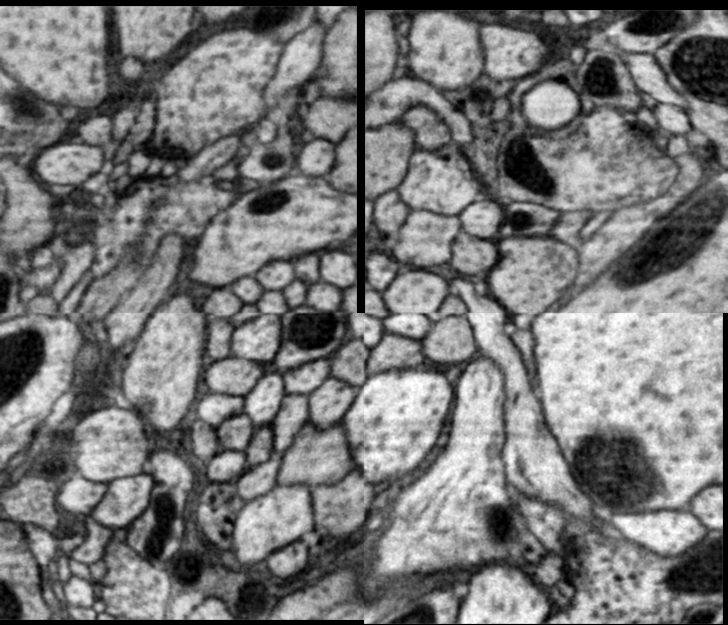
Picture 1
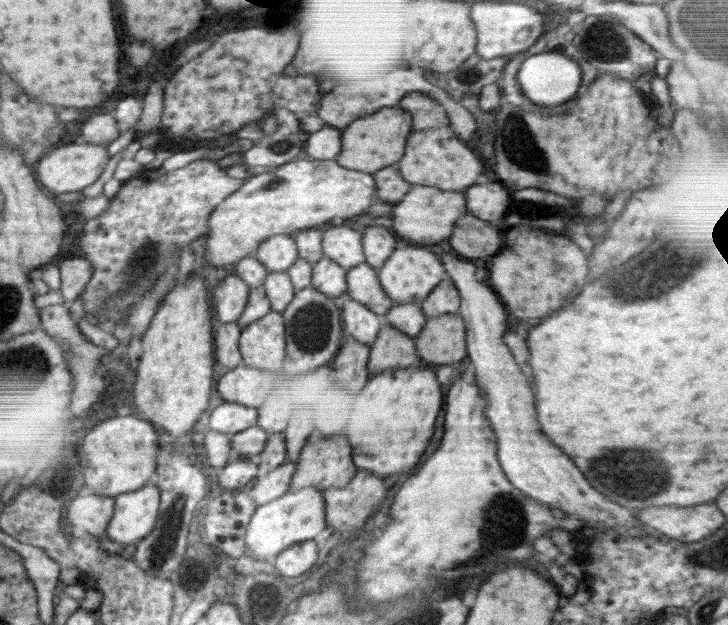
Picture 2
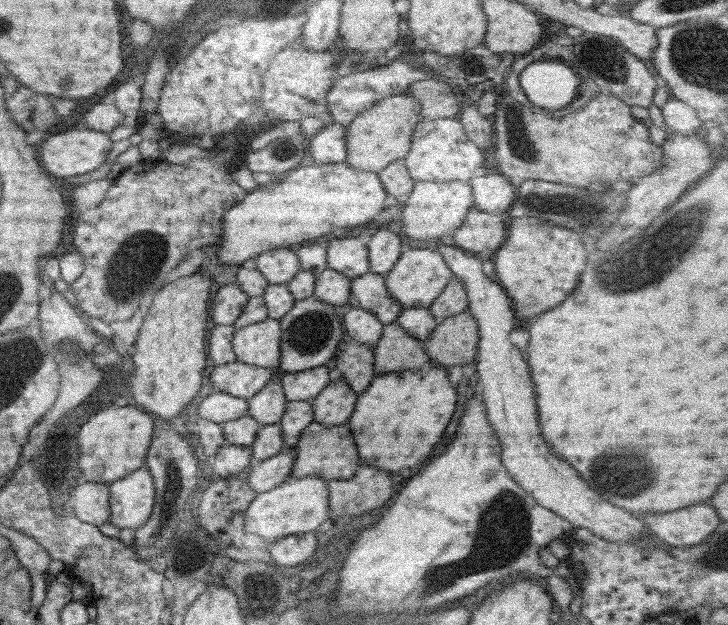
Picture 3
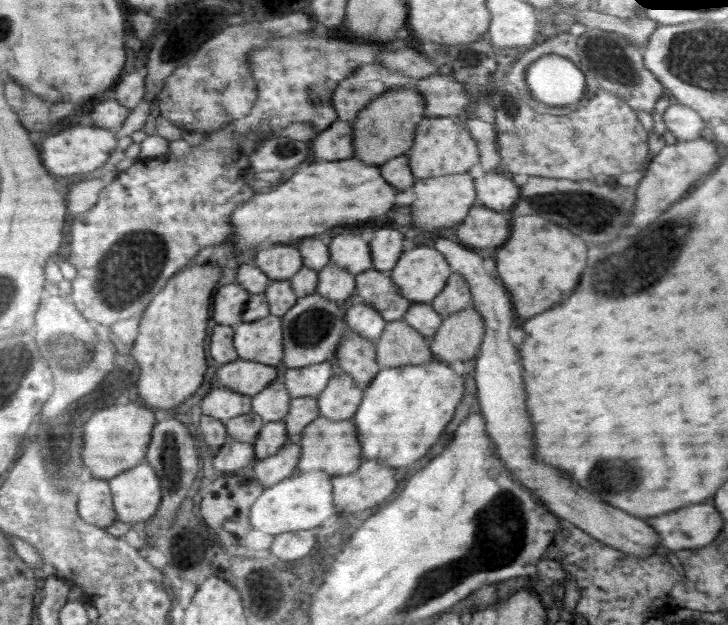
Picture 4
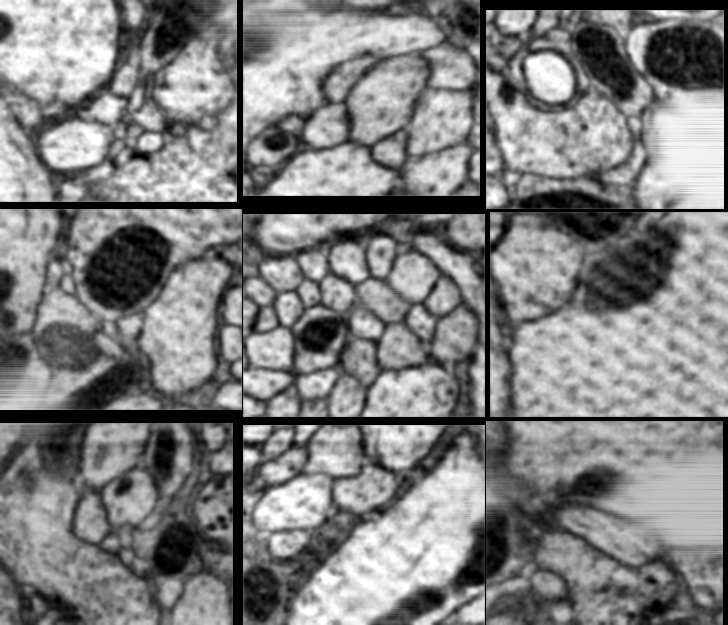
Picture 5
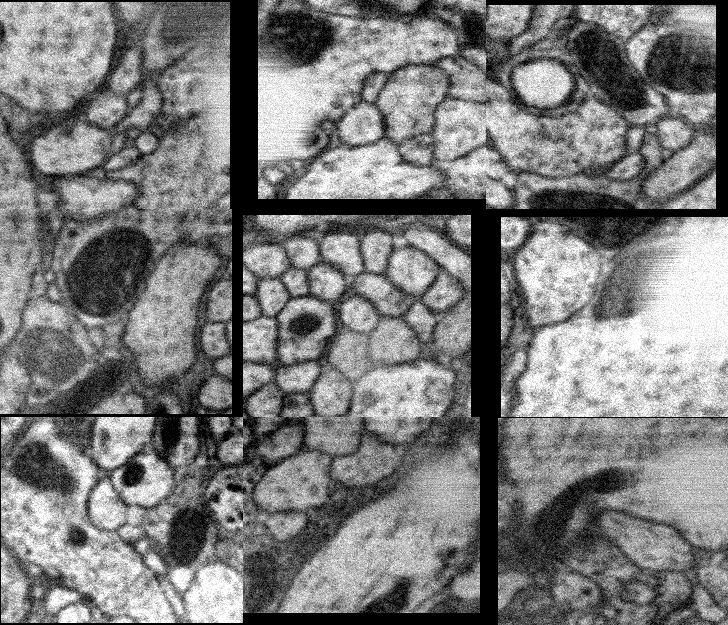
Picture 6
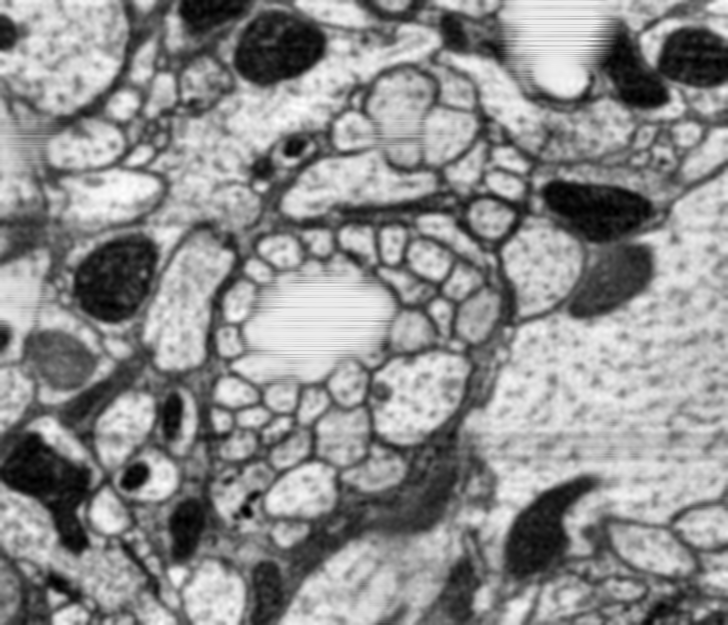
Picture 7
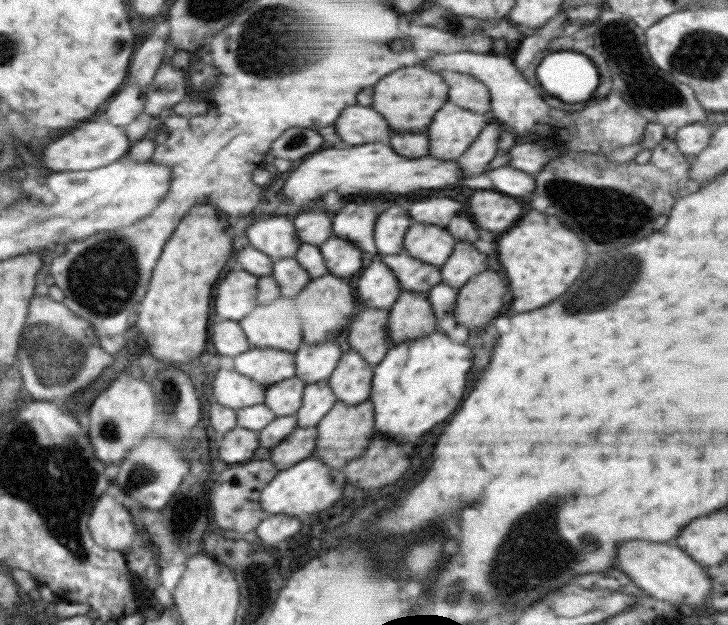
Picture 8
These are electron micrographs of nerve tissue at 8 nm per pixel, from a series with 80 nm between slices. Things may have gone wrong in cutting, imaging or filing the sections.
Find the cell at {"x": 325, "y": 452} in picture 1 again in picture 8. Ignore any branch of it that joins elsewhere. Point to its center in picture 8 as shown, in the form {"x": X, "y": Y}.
{"x": 345, "y": 433}

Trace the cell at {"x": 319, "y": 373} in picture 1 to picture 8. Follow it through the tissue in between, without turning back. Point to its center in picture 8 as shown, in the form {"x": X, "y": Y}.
{"x": 313, "y": 363}

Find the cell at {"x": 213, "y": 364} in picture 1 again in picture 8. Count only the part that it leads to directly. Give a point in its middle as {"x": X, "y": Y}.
{"x": 267, "y": 366}

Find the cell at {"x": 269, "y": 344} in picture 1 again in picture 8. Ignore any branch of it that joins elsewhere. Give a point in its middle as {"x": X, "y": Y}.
{"x": 278, "y": 325}

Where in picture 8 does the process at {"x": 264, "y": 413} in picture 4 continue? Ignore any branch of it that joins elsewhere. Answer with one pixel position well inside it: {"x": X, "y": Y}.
{"x": 285, "y": 399}

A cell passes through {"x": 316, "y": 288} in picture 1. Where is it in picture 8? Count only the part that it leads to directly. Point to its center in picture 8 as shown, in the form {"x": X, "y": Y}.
{"x": 341, "y": 257}

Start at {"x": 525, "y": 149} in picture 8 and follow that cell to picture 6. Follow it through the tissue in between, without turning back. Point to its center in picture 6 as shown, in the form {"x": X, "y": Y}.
{"x": 486, "y": 162}

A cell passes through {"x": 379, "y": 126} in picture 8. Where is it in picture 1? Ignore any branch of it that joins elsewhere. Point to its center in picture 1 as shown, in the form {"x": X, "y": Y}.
{"x": 319, "y": 156}

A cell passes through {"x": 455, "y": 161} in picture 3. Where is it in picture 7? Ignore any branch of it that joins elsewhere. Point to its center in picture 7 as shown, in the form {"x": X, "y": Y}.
{"x": 447, "y": 134}

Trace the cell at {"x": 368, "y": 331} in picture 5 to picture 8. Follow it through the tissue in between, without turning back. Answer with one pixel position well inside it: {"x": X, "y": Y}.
{"x": 379, "y": 287}

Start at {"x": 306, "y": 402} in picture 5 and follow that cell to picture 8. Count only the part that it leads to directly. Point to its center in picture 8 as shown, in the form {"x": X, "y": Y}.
{"x": 318, "y": 400}

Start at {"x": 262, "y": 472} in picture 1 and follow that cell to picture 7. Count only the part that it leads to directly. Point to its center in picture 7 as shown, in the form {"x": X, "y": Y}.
{"x": 297, "y": 448}

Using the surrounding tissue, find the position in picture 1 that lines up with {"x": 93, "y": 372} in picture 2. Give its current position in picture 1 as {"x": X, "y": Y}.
{"x": 86, "y": 363}

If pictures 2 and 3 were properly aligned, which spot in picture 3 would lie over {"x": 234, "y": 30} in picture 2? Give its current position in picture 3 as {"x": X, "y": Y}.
{"x": 228, "y": 22}

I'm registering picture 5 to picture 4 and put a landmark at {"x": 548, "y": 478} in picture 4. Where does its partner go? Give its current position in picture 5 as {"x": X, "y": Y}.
{"x": 539, "y": 485}

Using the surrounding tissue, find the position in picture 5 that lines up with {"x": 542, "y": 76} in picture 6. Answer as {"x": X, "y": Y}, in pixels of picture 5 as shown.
{"x": 550, "y": 67}

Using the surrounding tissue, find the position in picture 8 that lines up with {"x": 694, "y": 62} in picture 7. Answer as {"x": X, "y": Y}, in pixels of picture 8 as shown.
{"x": 703, "y": 58}

